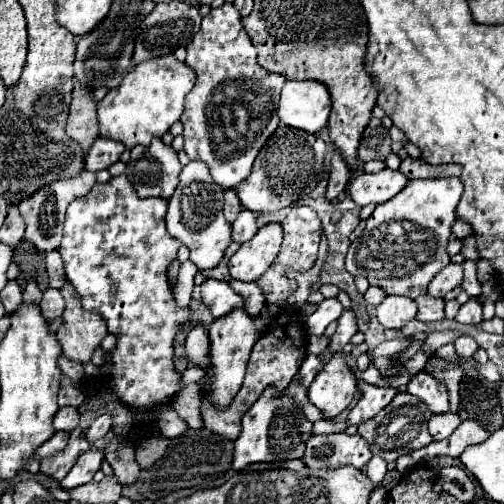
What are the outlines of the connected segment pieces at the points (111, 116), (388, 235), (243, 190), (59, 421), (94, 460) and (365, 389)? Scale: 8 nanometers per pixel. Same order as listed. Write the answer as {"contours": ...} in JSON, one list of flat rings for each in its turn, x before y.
{"contours":[[[174,55,156,57,134,65,122,83,108,91,108,95,98,103,100,137,108,137,134,149,136,145,150,145,154,137,162,137,180,119,184,111,184,99,192,89,196,75,188,65,178,63]],[[458,177,408,181,392,201,378,205,368,217,360,241,354,241,348,249,346,271,366,277,370,285,384,289,386,295,406,295,410,299,424,295,434,275,450,263,446,245,462,191,464,185]],[[280,125,266,141,264,149,260,149,252,173,236,187,244,209,254,213,274,213,308,195,322,177,324,153,326,145,318,135]],[[62,407,54,417,54,429,56,431,74,431,78,427,80,413,76,407]],[[90,449,88,453,82,453,76,461,76,465,70,469,70,473,60,481,60,485,68,491,68,489,74,489,74,487,80,487,88,481,92,481,94,473,100,469,102,465,102,459,104,455,96,449]],[[359,379,357,386,362,390,362,397,358,399,356,407,348,413,348,425,360,425,380,413,396,395,394,387,376,387]]]}

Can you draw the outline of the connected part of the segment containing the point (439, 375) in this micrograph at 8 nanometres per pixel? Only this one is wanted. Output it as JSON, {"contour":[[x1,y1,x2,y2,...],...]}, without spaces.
{"contour":[[454,367,448,371,439,369,426,371,446,385,449,394,450,411,458,413,461,400,459,383,464,376,463,370,460,367]]}

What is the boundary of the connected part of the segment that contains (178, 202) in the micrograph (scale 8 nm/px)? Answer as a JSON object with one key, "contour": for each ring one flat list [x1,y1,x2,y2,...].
{"contour":[[190,161,180,173,180,183,176,187,176,193,168,201,166,225,172,237,188,245,190,261,202,271,216,267,222,261,226,247,232,243,230,223,224,219,222,205,224,205,224,189,220,189,220,185,212,181,208,167,202,161,200,163]]}

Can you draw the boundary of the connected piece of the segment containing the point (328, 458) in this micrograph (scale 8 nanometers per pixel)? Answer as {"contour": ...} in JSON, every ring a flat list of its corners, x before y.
{"contour":[[312,435,306,441,302,461,310,469,338,469,342,465,364,467,372,453,364,437,360,435]]}

